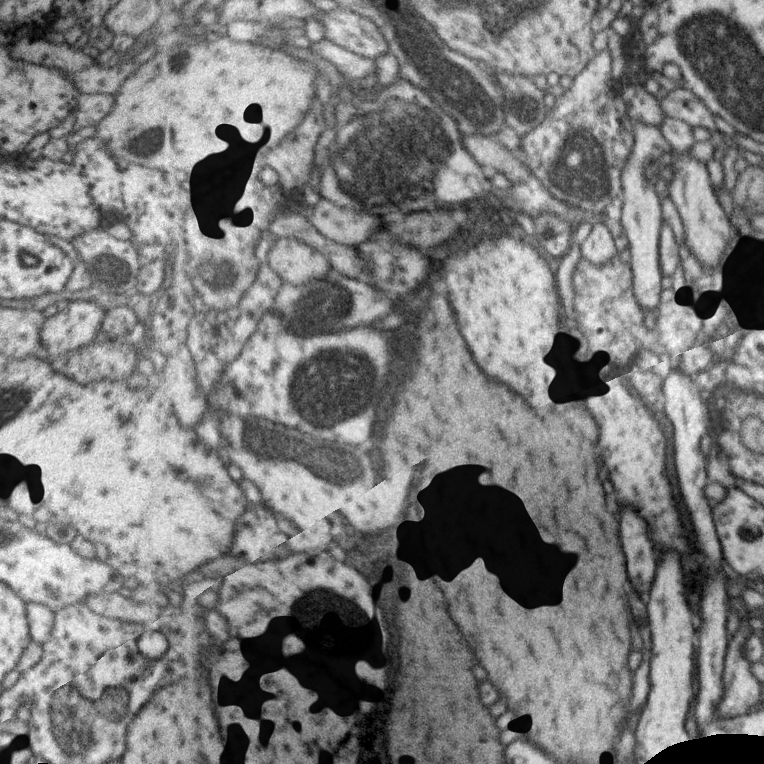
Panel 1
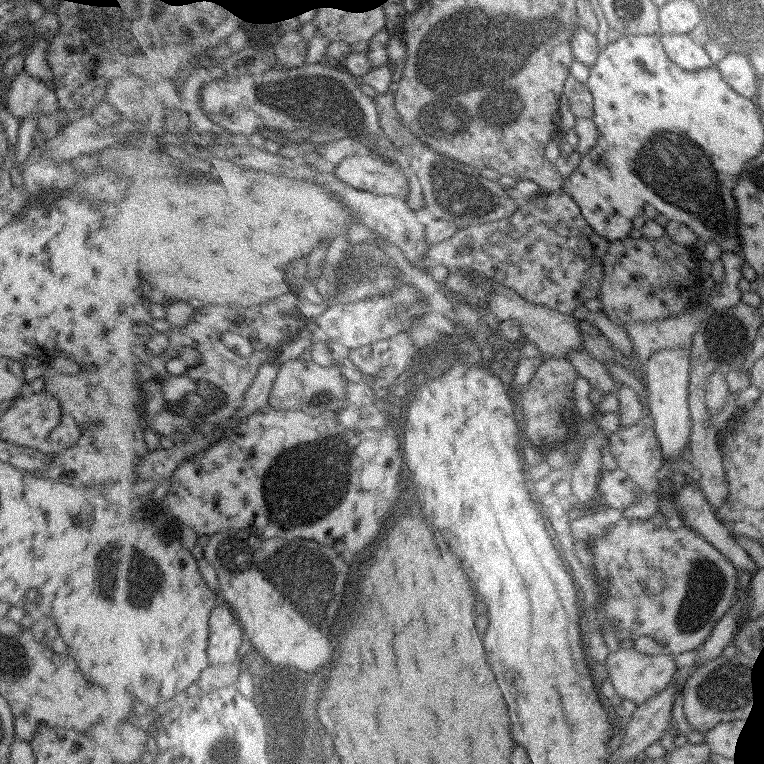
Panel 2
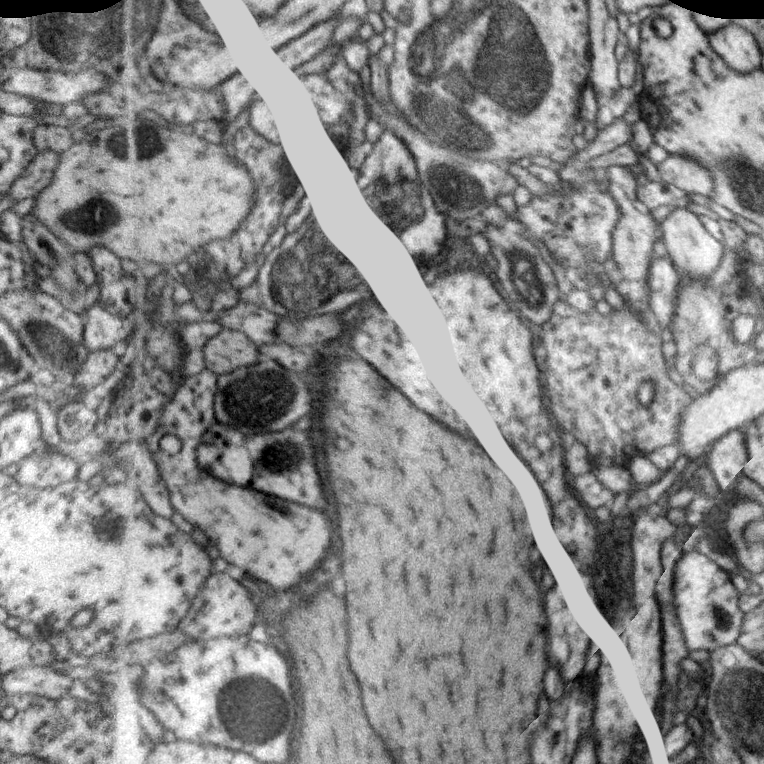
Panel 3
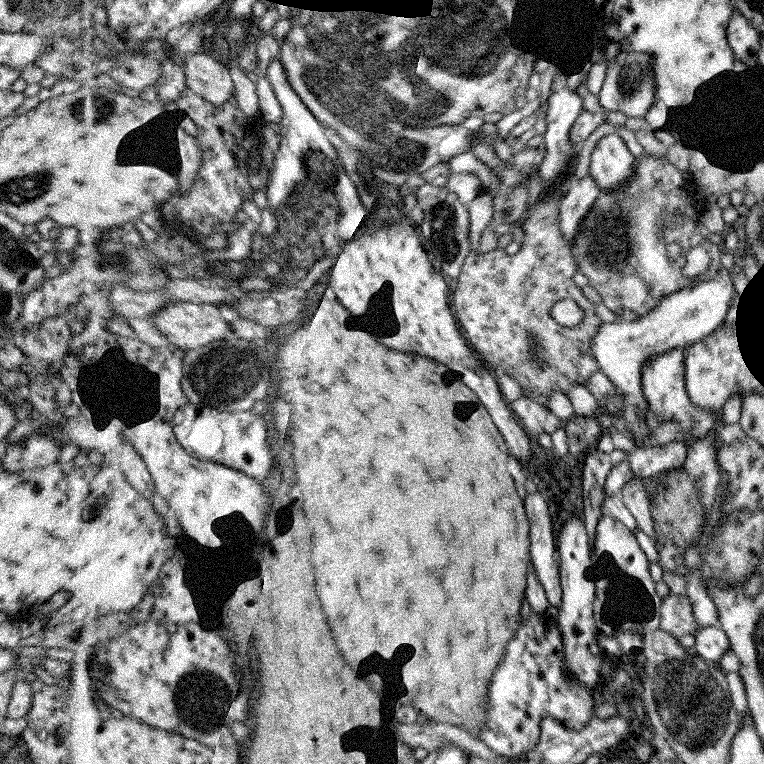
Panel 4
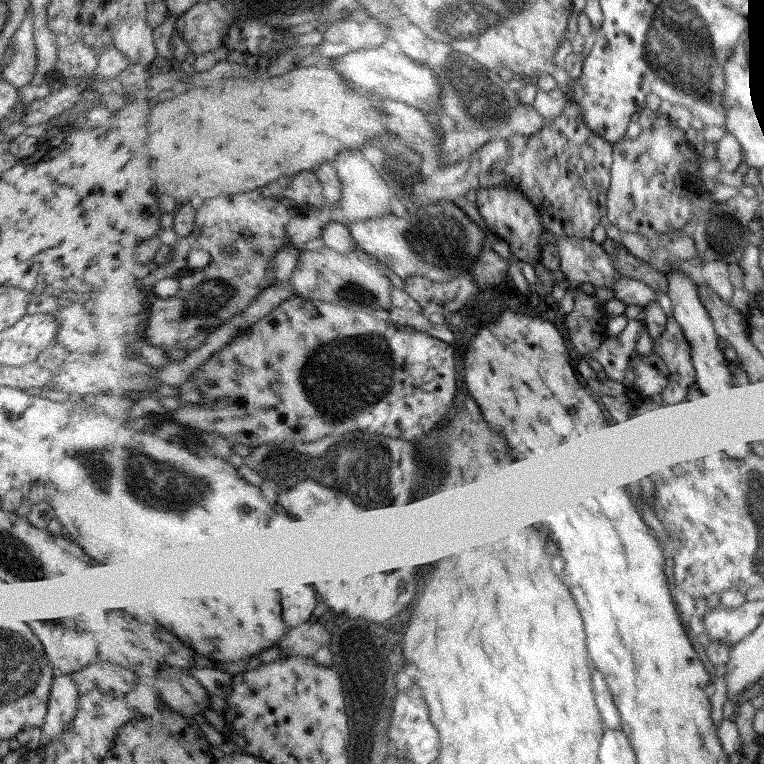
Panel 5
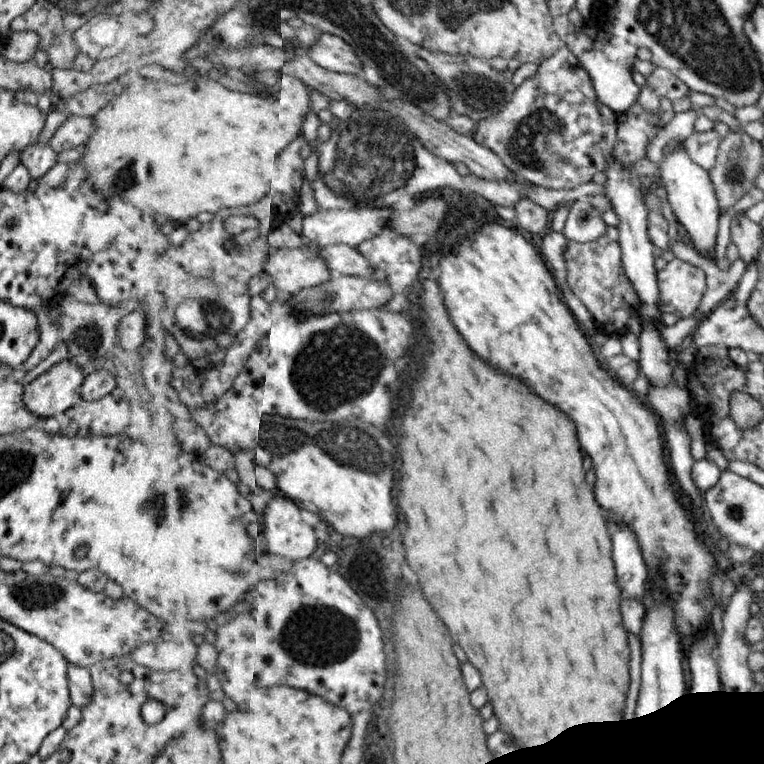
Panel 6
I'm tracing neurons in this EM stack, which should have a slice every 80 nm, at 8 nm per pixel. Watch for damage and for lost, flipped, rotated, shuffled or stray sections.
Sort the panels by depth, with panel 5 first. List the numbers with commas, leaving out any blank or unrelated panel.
5, 2, 6, 1, 3, 4

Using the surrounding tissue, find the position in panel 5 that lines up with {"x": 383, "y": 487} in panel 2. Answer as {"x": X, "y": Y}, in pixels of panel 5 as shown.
{"x": 428, "y": 378}

